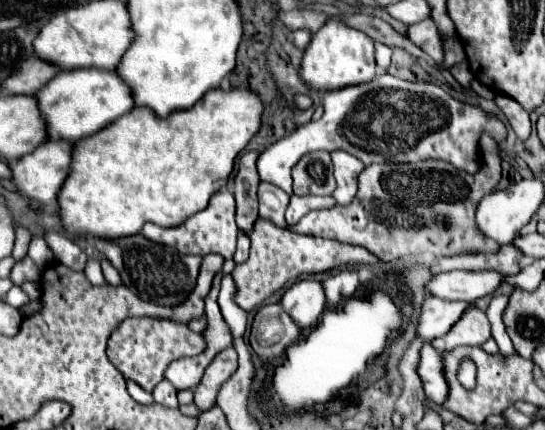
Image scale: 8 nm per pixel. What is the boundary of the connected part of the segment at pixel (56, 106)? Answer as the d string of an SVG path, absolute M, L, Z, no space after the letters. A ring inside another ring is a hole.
M79 69L79 71L61 71L35 95L39 111L45 121L45 141L69 141L75 143L85 139L127 111L133 109L133 99L129 87L117 77L115 71L99 69Z

